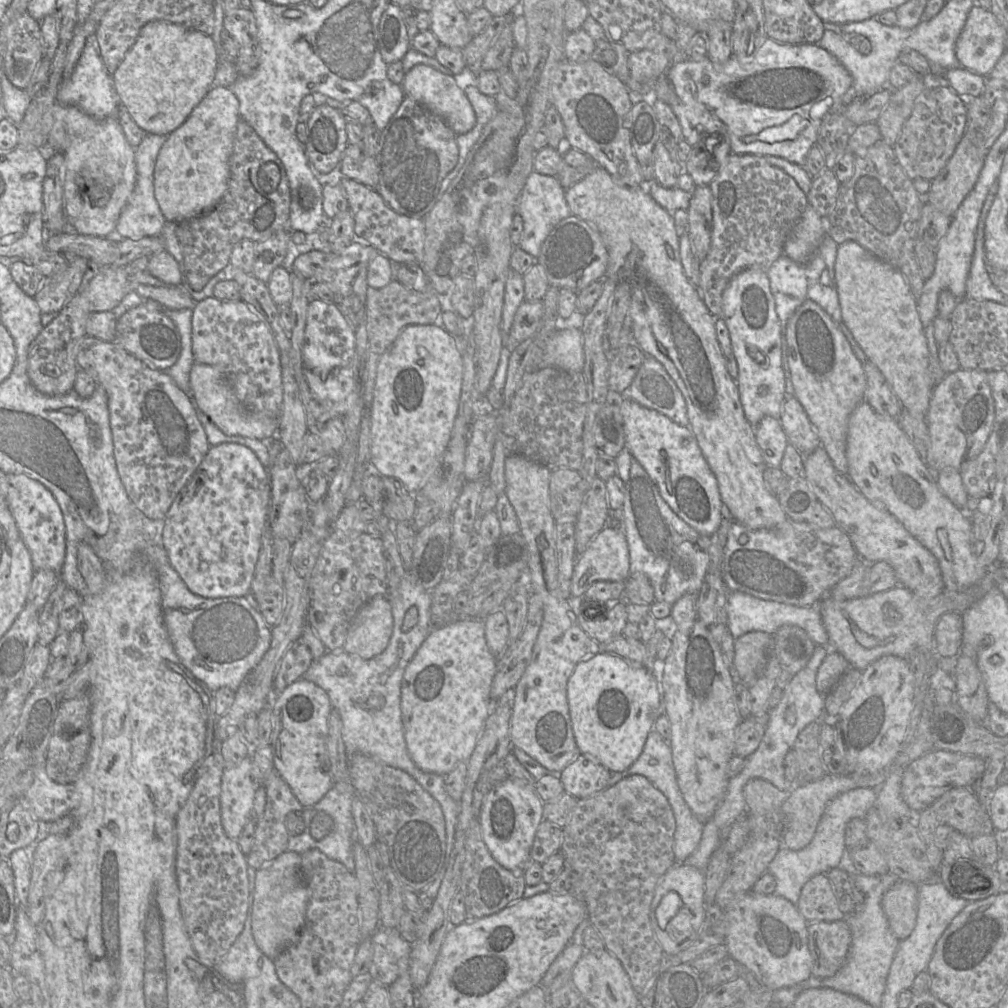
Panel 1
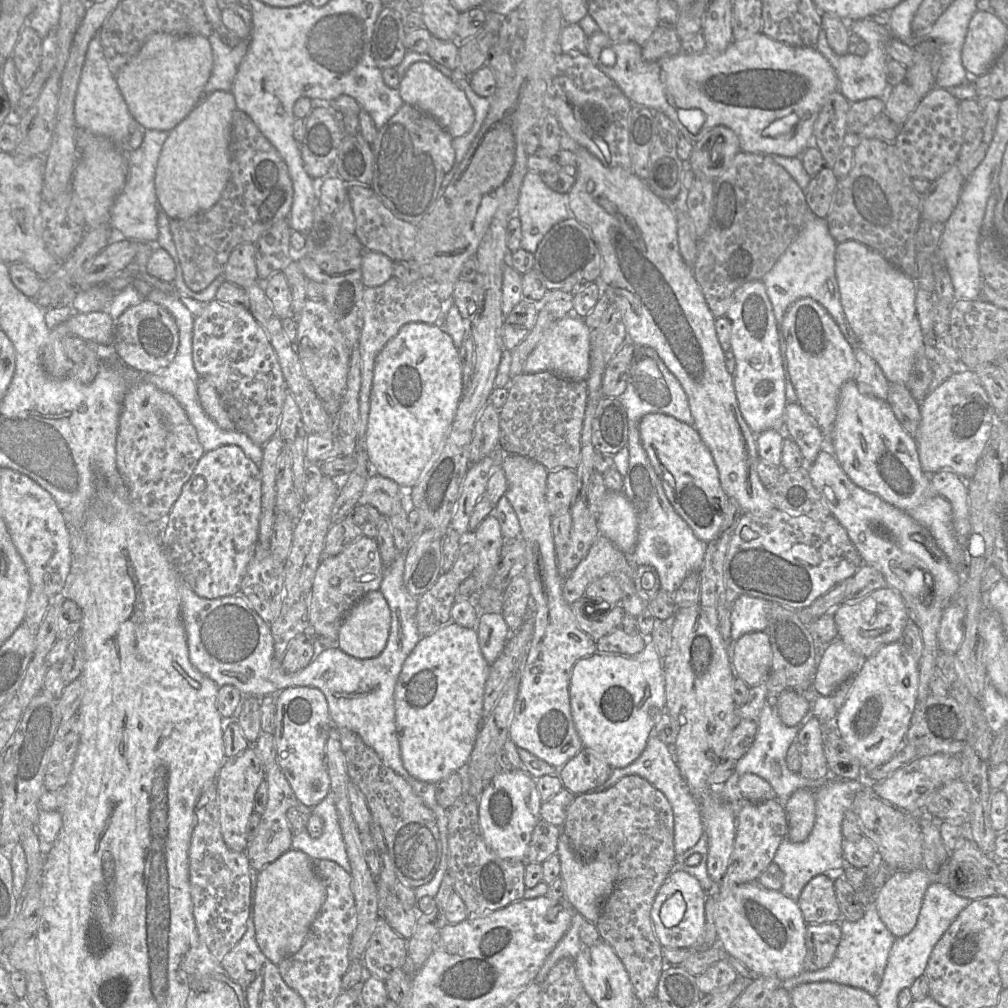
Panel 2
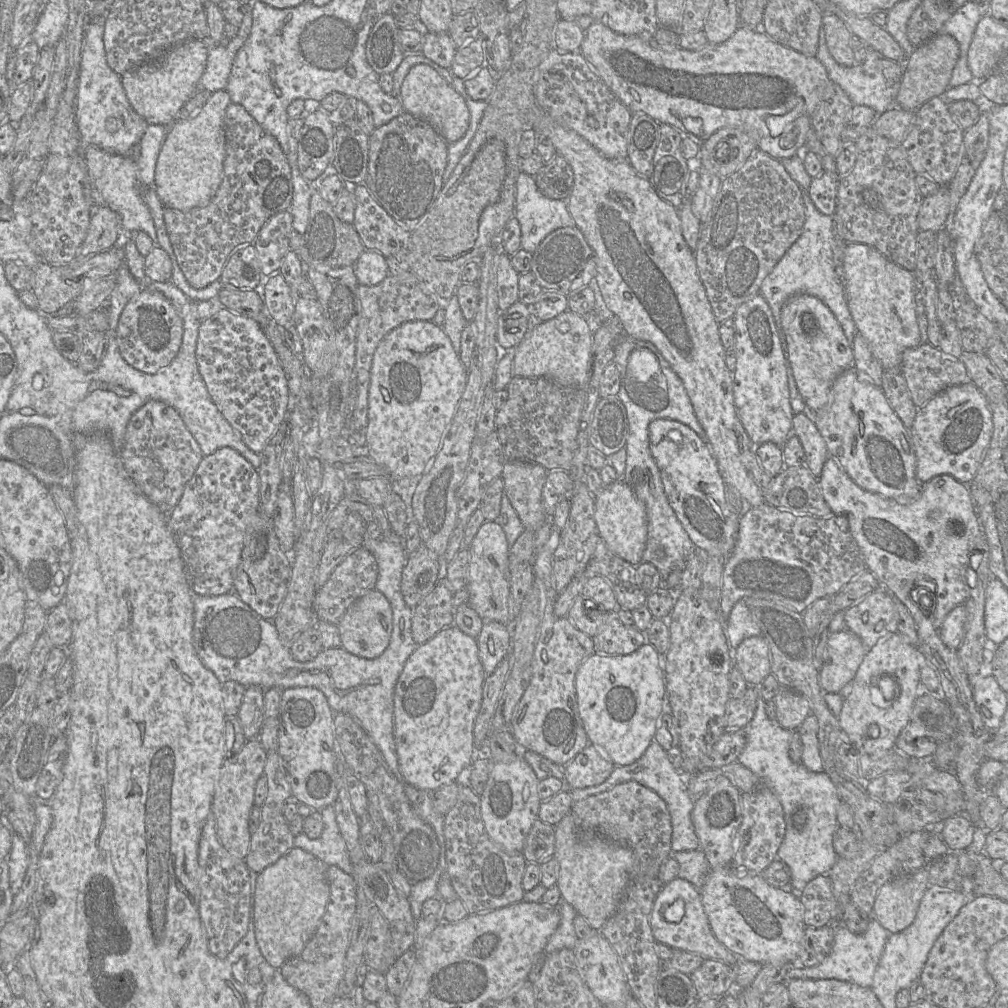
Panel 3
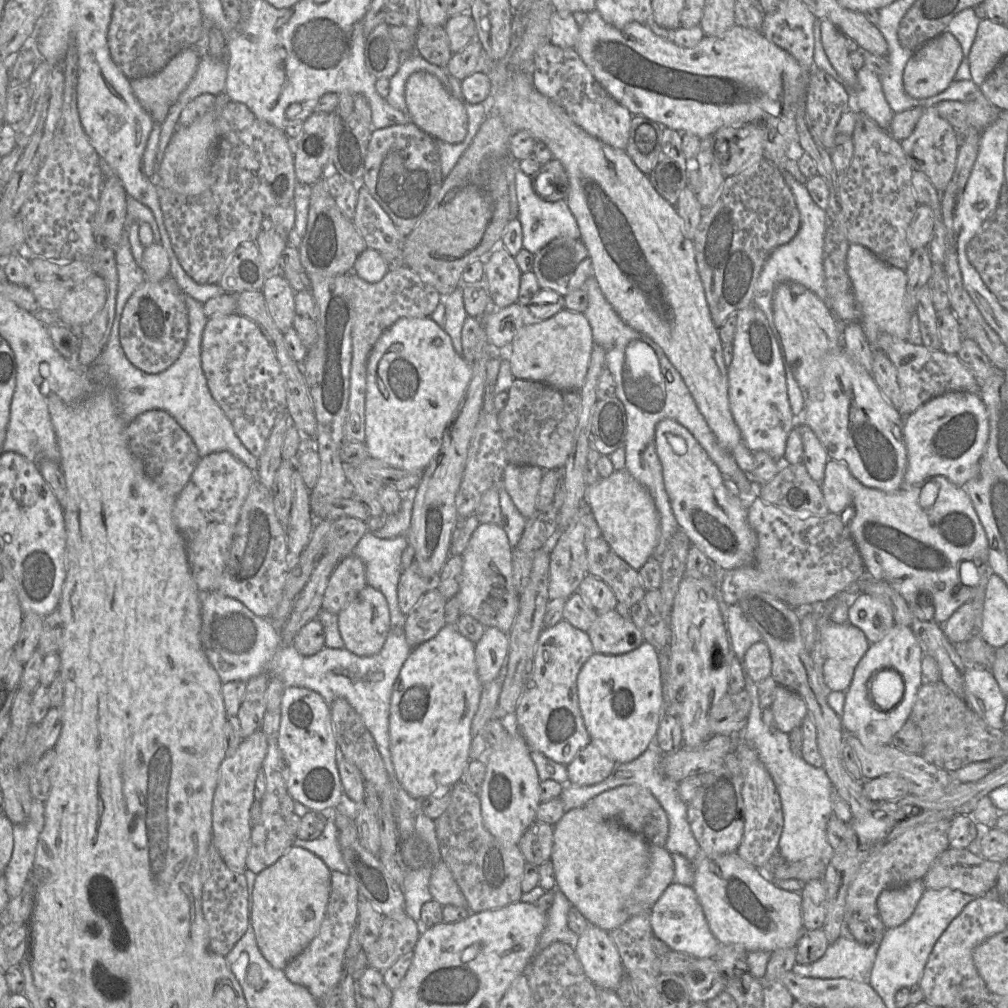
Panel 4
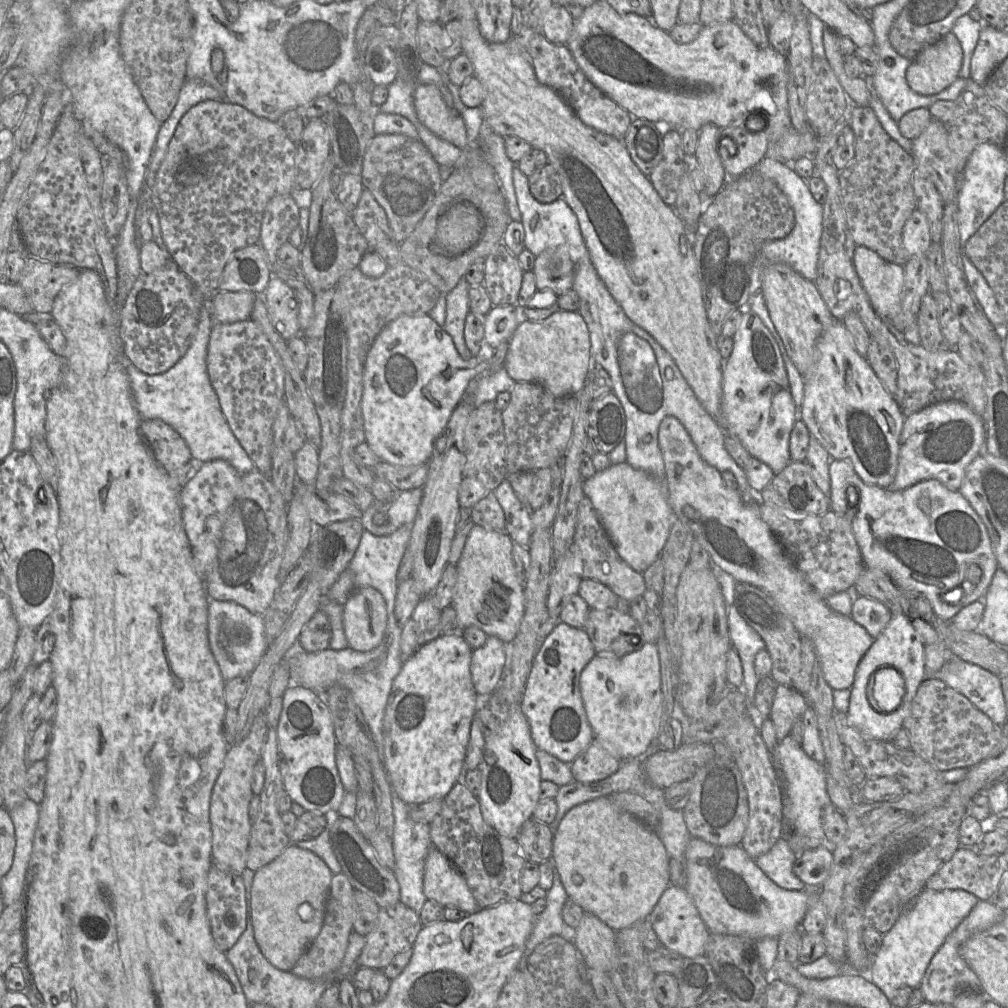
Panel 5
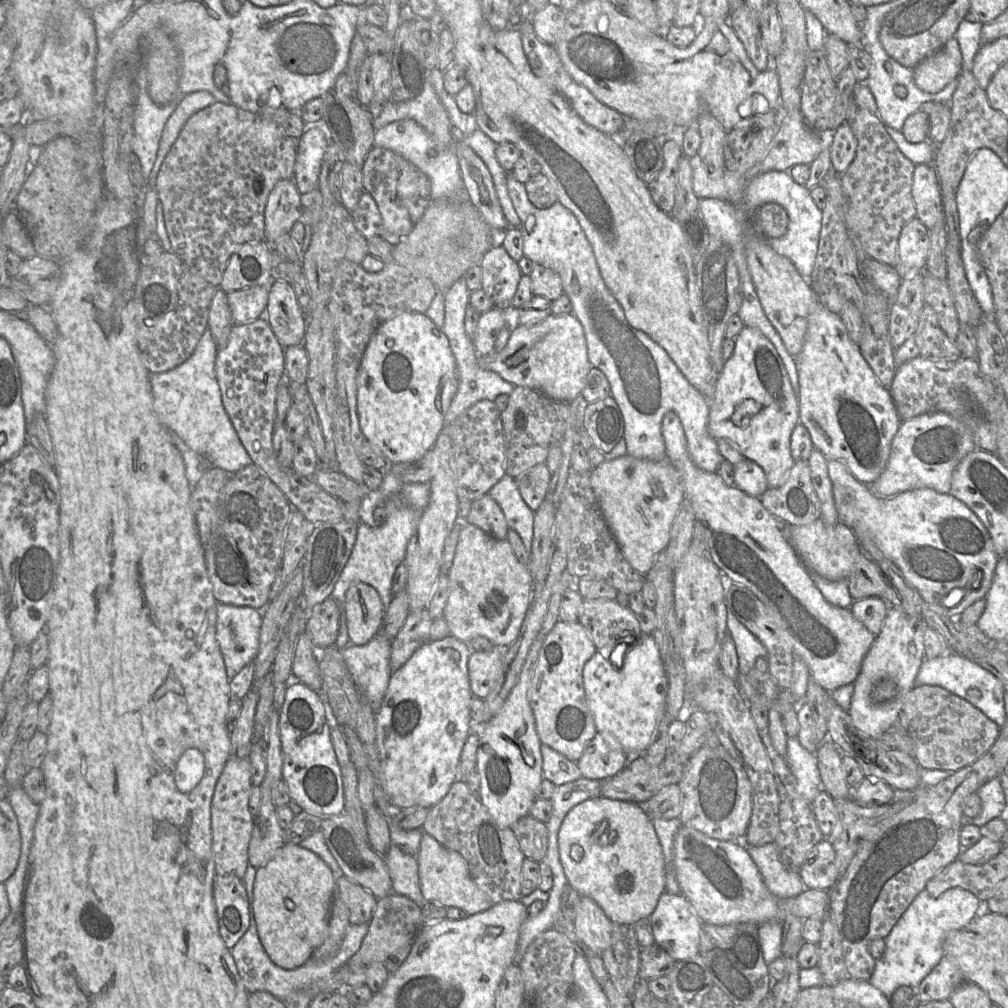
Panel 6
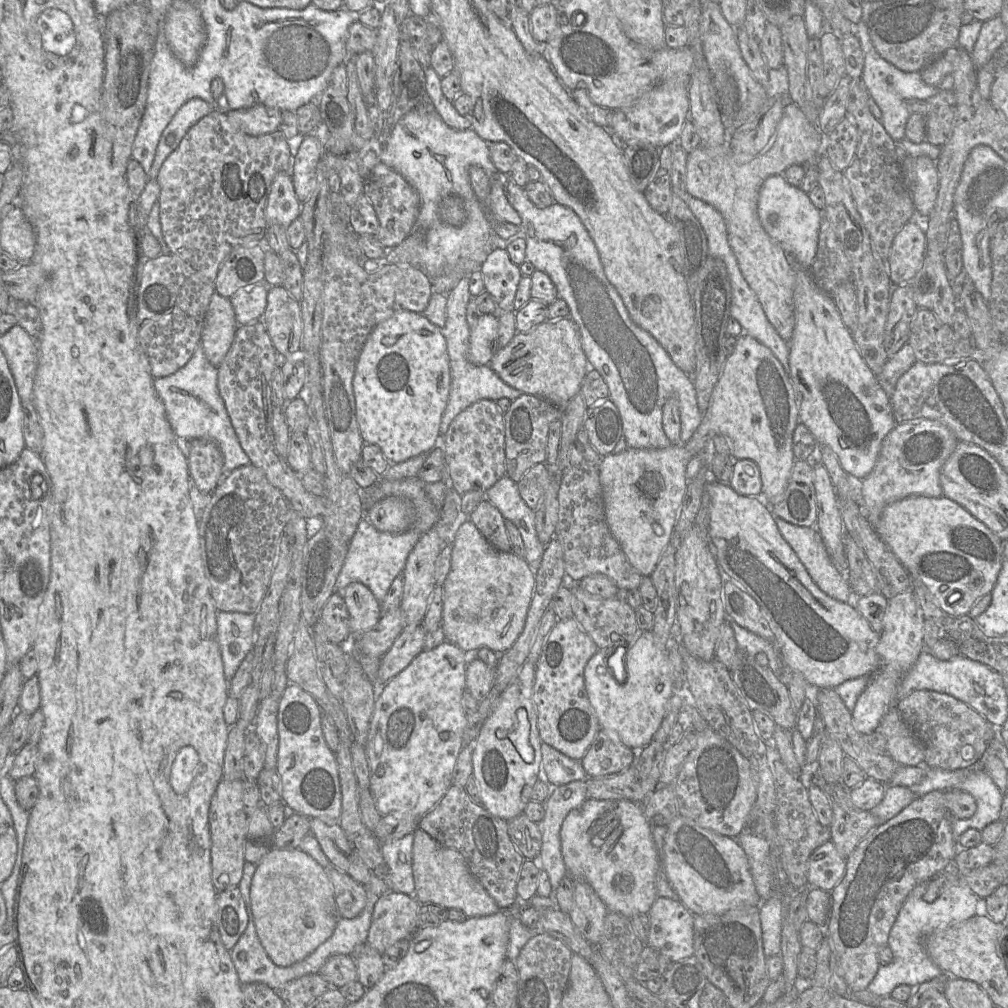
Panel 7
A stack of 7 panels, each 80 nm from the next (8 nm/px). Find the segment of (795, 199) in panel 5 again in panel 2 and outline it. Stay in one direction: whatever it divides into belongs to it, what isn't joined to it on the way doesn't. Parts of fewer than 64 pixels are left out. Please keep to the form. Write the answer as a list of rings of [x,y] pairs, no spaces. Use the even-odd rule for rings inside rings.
[[[808,207],[808,210],[804,215],[803,227],[798,236],[780,256],[772,269],[761,279],[772,304],[778,326],[779,349],[785,376],[785,394],[787,403],[797,402],[797,395],[788,371],[786,359],[787,345],[784,334],[781,330],[784,314],[792,303],[804,297],[814,299],[821,304],[834,319],[847,342],[853,348],[858,347],[858,340],[847,322],[840,300],[840,292],[835,275],[836,246],[837,243],[829,233],[826,219],[817,217]]]

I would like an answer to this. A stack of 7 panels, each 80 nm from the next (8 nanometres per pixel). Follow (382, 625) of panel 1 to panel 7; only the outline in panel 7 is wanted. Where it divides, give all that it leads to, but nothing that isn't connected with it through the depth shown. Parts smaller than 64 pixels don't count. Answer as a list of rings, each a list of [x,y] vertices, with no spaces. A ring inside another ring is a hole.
[[[352,582],[342,595],[349,613],[351,636],[356,637],[372,629],[382,616],[381,603],[361,582]]]

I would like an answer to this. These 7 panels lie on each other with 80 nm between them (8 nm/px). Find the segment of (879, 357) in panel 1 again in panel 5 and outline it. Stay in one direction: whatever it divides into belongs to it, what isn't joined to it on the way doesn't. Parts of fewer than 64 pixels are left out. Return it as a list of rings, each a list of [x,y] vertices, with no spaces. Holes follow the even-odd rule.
[[[856,246],[853,256],[854,268],[875,312],[892,321],[901,311],[901,291],[904,283],[904,267],[887,262],[876,252]]]

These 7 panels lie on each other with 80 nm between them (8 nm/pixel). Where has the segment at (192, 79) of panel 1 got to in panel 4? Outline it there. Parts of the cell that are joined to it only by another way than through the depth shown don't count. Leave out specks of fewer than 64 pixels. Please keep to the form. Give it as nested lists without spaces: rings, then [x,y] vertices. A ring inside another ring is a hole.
[[[188,47],[171,58],[160,72],[130,80],[135,97],[155,122],[163,123],[166,119],[169,110],[195,75],[200,59],[197,47]]]

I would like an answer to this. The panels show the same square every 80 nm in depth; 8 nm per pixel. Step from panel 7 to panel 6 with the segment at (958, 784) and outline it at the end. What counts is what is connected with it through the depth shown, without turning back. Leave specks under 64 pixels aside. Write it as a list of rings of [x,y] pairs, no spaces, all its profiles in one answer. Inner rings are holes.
[[[993,778],[983,784],[976,792],[981,799],[982,809],[975,818],[963,817],[962,823],[984,827],[991,820],[1007,815],[1007,803],[999,778]]]

